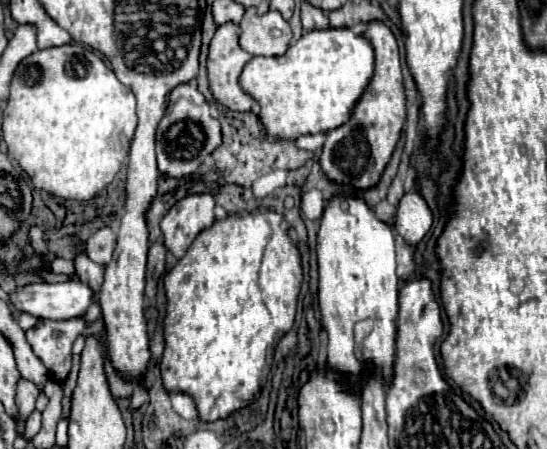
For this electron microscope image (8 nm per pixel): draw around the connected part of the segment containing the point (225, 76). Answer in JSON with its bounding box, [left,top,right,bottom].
[208,22,254,112]

